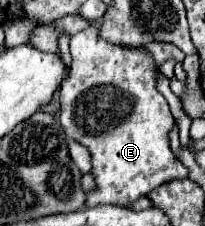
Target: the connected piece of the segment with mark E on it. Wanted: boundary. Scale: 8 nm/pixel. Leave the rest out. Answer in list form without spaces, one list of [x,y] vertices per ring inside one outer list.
[[[98,18],[80,34],[74,34],[70,40],[72,52],[72,68],[68,78],[62,82],[60,90],[60,124],[64,132],[72,136],[76,142],[86,146],[92,154],[92,174],[96,178],[96,192],[88,194],[86,206],[98,204],[116,204],[126,206],[164,182],[174,178],[188,178],[188,168],[176,160],[170,150],[168,132],[174,126],[174,118],[170,114],[166,98],[156,90],[156,72],[154,60],[144,50],[122,50],[116,44],[110,44],[100,38],[102,20]]]

